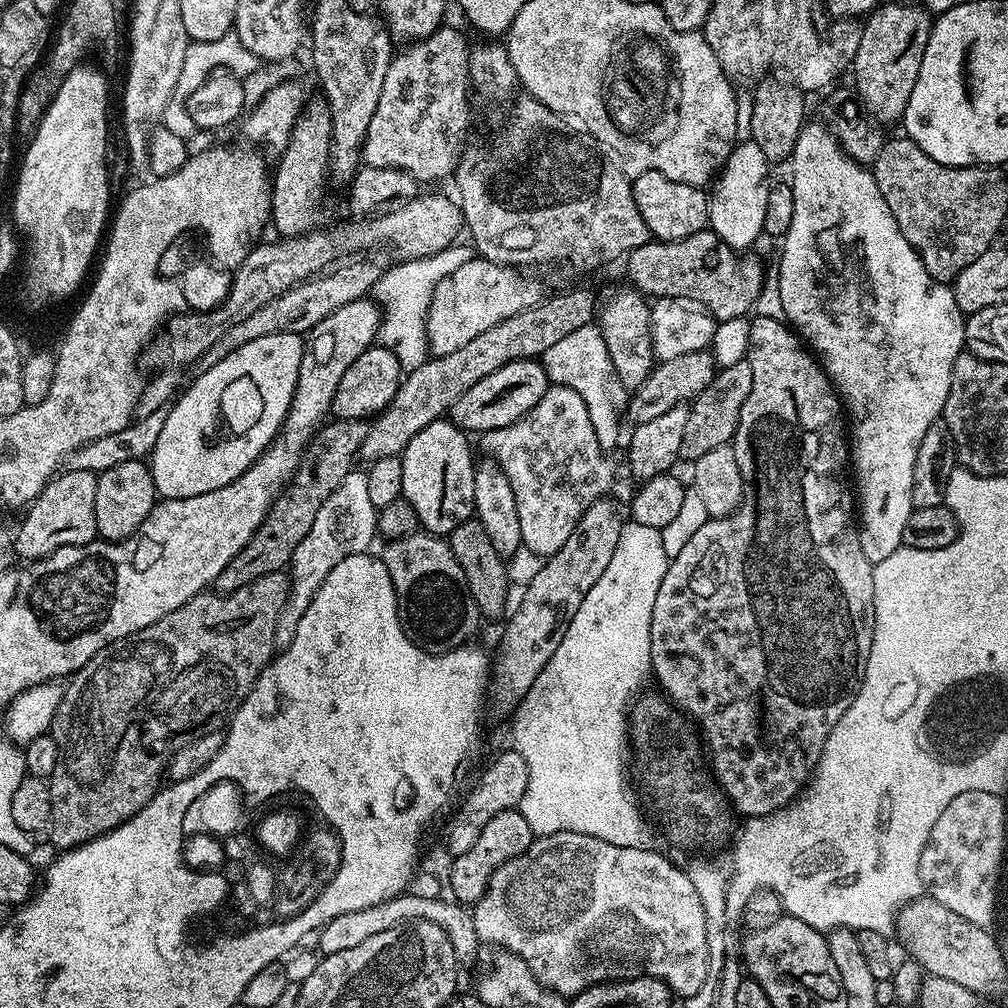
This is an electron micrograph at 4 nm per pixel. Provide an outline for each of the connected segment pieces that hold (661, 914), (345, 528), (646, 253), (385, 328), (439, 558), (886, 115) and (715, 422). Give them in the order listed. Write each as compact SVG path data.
M555 832L549 836L536 836L525 852L510 858L510 862L502 862L502 866L494 870L486 886L486 894L482 894L482 898L471 909L476 937L485 945L493 944L493 949L516 953L522 958L522 962L526 962L526 966L530 966L534 978L538 978L542 986L565 998L576 996L595 984L607 984L610 980L633 980L639 976L658 978L680 998L704 992L708 973L708 947L706 946L706 914L702 910L702 898L698 898L698 890L694 890L694 882L690 882L687 871L683 867L679 868L678 865L671 864L662 853L651 852L650 849L651 847L648 846L642 848L614 846L610 842L602 842L602 838L573 832Z
M353 470L342 478L338 490L322 502L322 510L318 510L318 518L314 518L314 526L310 526L310 534L298 542L298 550L294 550L290 565L290 583L288 597L280 611L276 627L276 648L283 650L290 646L294 638L294 630L298 630L298 622L302 622L302 614L310 610L310 602L314 602L314 594L326 582L326 574L342 562L342 558L359 556L367 553L372 539L377 539L376 513L374 502L370 502L370 493L366 491L367 471Z
M711 230L681 240L657 240L628 253L631 287L648 298L690 298L703 304L717 322L747 317L764 288L764 268L752 254L737 254Z
M450 244L446 250L422 259L405 260L398 266L387 267L371 290L374 301L381 307L381 322L377 341L383 348L390 349L398 358L405 373L413 372L425 363L428 350L428 312L438 284L462 266L462 263L475 259L475 247L465 244Z
M418 530L406 538L389 540L383 545L382 559L390 574L390 582L394 586L396 607L400 614L400 624L404 633L420 647L423 652L449 652L455 648L463 648L468 640L480 628L482 617L474 598L468 589L468 579L462 566L454 558L454 550L443 536L434 536L431 532Z
M914 2L908 4L884 4L867 13L860 29L858 54L852 59L851 75L856 75L856 92L864 103L863 111L877 125L899 125L904 118L906 102L910 102L910 94L914 91L914 82L918 82L918 70L922 66L922 54L926 54L926 42L930 38L934 20L927 10L919 8Z
M745 358L742 362L734 362L734 366L719 369L716 377L710 382L710 386L706 386L706 390L702 390L696 395L688 410L686 430L682 433L679 454L681 461L695 462L698 458L702 458L702 454L707 454L709 450L714 450L723 444L731 445L732 436L738 426L738 414L742 414L742 402L746 402L746 394L750 394L750 382L754 382L754 374L750 374L750 362Z

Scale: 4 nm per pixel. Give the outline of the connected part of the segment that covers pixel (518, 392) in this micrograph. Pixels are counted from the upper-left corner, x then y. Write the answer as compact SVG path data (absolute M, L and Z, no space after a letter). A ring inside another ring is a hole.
M539 359L515 360L494 370L494 374L486 374L482 382L474 382L474 386L470 386L470 390L466 390L466 394L462 394L458 402L454 402L450 419L468 434L498 430L502 426L518 422L518 418L534 410L534 406L538 406L542 394L546 394L548 387L548 375Z

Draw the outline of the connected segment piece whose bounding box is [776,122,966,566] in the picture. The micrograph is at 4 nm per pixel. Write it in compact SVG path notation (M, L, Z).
M805 123L798 134L798 142L790 157L792 164L792 193L794 194L794 219L790 221L790 230L782 237L784 244L780 248L780 273L776 276L776 292L780 295L780 308L783 319L794 329L797 336L818 357L825 374L832 381L836 395L842 401L847 423L850 425L850 468L854 473L854 488L858 493L858 520L862 554L873 566L880 564L890 554L894 554L904 544L903 532L908 528L908 519L913 512L912 487L914 486L914 462L918 458L918 446L926 438L926 430L936 420L941 419L946 398L950 394L950 378L954 362L965 351L964 323L965 313L960 311L951 287L940 283L926 272L922 258L912 248L910 242L899 232L898 222L890 212L885 198L878 190L873 173L865 165L852 160L842 150L829 125Z

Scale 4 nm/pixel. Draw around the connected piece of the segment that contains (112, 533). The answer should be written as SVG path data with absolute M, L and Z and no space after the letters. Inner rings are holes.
M144 460L118 462L110 470L96 477L94 494L94 518L96 535L101 540L125 540L130 538L146 522L150 510L158 502L158 493L154 486L151 467Z

